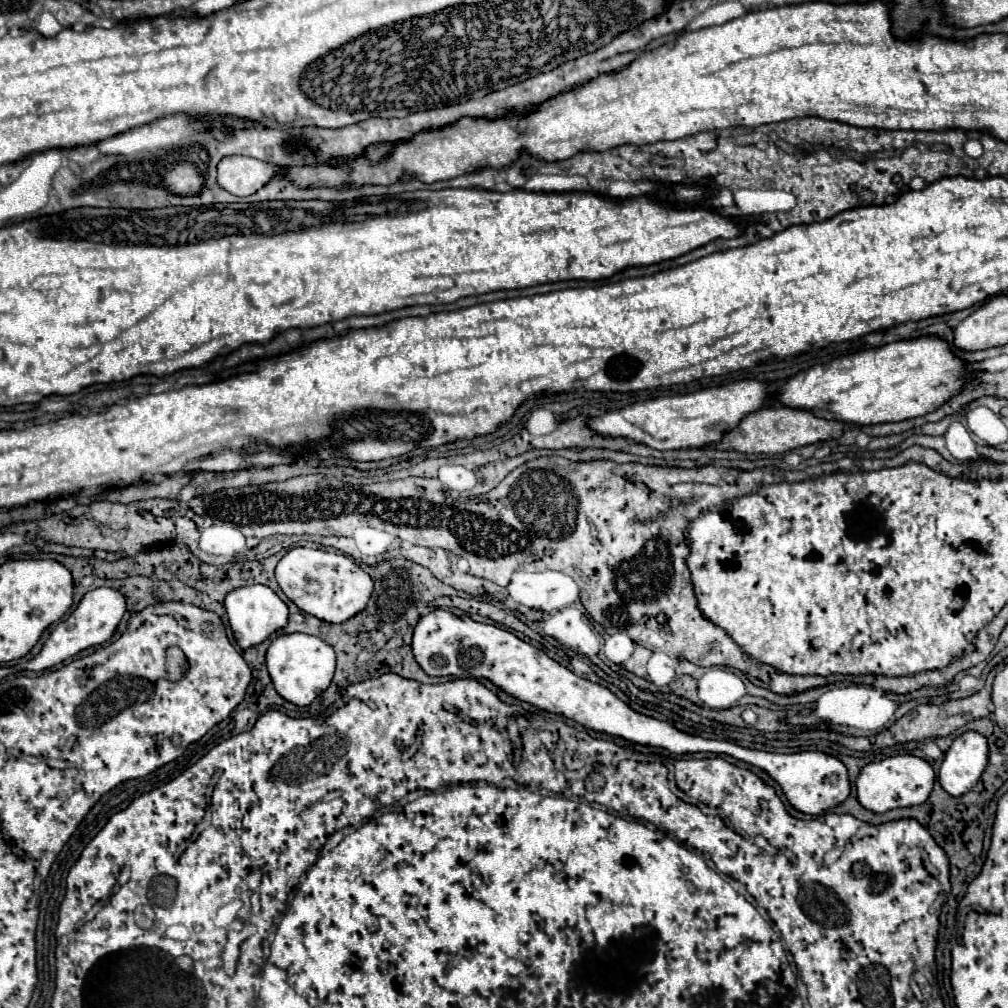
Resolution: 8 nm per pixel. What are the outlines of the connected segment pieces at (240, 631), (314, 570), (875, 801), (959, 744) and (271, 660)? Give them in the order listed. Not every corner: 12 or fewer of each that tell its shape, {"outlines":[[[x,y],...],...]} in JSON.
{"outlines":[[[269,586],[229,592],[225,610],[243,650],[285,628],[287,604]],[[293,548],[277,564],[283,594],[341,624],[367,608],[371,576],[351,558]],[[899,754],[867,764],[859,802],[881,814],[923,804],[935,770]],[[967,730],[939,768],[951,796],[963,796],[985,772],[987,738]],[[283,634],[267,650],[279,696],[309,706],[331,684],[335,652]]]}

